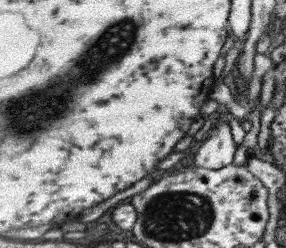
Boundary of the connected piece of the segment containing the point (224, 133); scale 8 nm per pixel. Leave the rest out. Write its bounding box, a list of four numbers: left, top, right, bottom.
[194,118,237,169]

